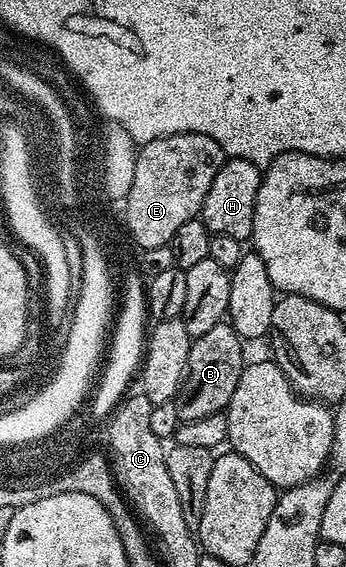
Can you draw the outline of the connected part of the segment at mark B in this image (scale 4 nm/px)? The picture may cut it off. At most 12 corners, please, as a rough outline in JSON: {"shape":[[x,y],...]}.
{"shape":[[228,321],[190,341],[181,422],[220,414],[247,365]]}

